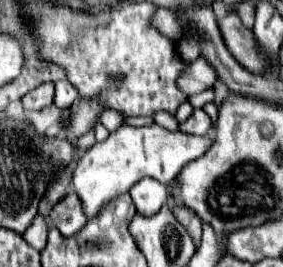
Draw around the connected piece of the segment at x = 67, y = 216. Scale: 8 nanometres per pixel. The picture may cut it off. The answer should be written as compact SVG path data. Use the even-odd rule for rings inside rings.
M71 193L57 203L51 211L51 219L55 227L61 227L65 237L79 233L87 225L87 215L83 213L83 205L77 193Z

